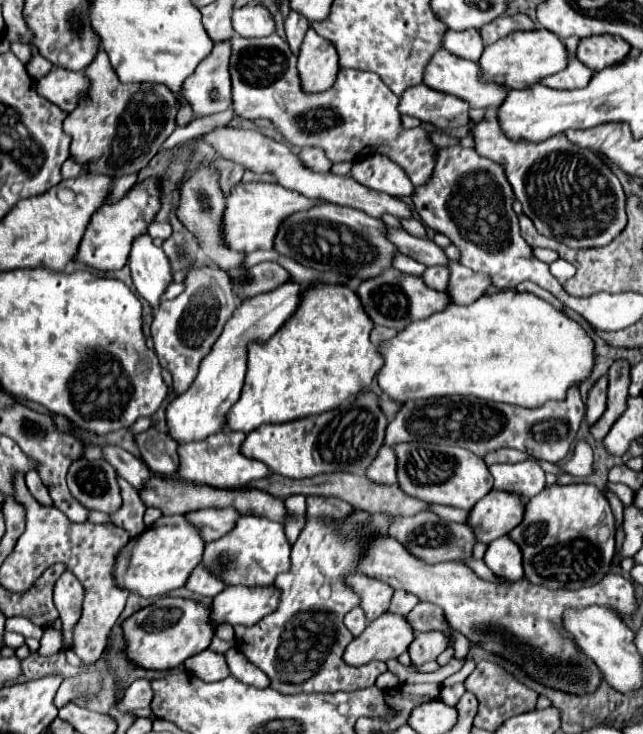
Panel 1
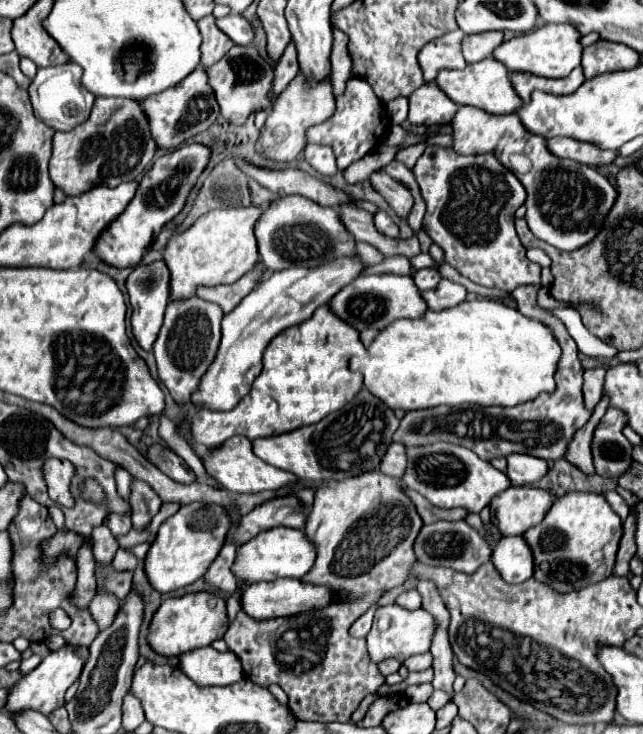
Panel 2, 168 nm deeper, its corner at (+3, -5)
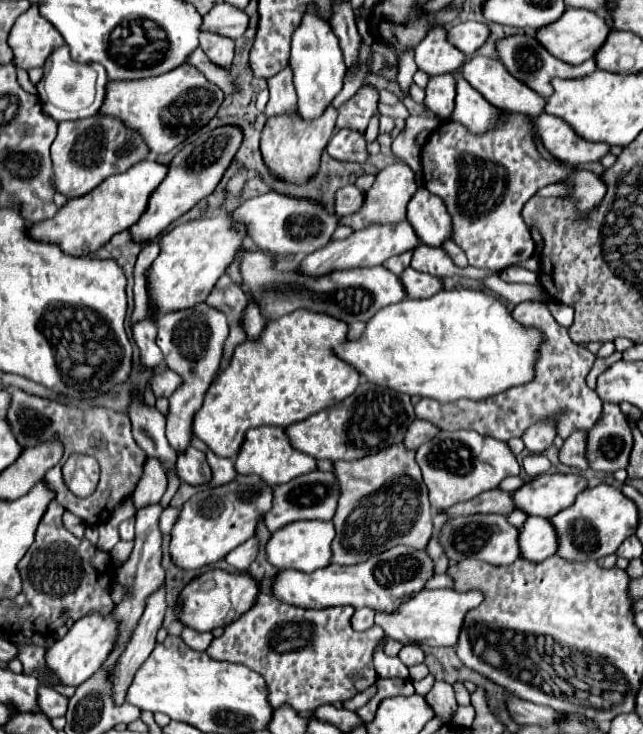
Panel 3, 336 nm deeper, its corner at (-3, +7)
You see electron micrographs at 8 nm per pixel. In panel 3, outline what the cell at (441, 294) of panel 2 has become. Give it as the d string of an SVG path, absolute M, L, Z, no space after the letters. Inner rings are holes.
M406 268L400 274L402 286L406 288L406 298L430 298L442 290L442 280L430 274L416 272L412 268Z

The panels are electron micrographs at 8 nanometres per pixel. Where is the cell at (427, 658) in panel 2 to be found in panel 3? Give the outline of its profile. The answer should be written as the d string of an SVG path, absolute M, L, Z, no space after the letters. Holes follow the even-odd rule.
M406 644L406 646L400 650L398 658L400 658L406 666L414 666L414 664L422 664L422 662L424 662L424 652L422 652L416 644Z

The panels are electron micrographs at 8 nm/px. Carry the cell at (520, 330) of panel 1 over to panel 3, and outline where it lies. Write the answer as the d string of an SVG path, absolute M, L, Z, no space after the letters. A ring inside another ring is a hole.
M454 288L450 292L438 292L426 300L402 300L382 308L366 322L366 328L358 340L332 343L332 350L346 364L366 376L368 382L404 392L410 396L428 396L438 402L454 402L460 398L482 400L494 396L512 386L526 384L534 378L534 362L542 334L534 328L518 324L506 306L486 290Z

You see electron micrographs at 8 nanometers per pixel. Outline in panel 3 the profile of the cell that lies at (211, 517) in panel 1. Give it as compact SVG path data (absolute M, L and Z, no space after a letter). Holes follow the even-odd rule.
M314 470L274 488L274 504L272 510L264 516L264 524L270 532L276 532L278 528L294 520L332 520L336 506L338 506L338 480L334 472Z

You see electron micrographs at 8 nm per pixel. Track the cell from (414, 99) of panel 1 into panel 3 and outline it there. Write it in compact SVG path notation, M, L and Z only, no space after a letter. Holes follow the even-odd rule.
M440 74L432 76L426 88L424 104L432 110L440 120L446 120L454 112L454 96L456 96L456 80L454 74Z

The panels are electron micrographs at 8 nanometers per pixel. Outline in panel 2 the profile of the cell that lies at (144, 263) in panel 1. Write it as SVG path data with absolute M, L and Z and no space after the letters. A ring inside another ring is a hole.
M164 260L152 262L152 264L138 264L128 280L126 280L126 288L128 288L128 296L130 296L130 304L132 304L132 334L136 336L138 344L144 350L150 350L158 330L162 326L162 318L164 318L164 310L168 306L168 280L170 280L170 272L168 266L164 264Z

